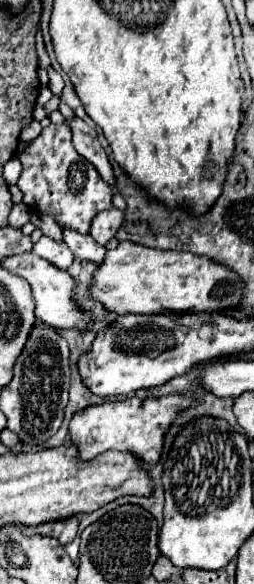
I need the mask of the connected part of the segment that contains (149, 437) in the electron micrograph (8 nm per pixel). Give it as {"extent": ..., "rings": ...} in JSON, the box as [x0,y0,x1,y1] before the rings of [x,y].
{"extent":[69,394,191,466],"rings":[[[177,394],[161,396],[161,398],[145,398],[143,402],[139,398],[127,398],[121,402],[103,402],[99,406],[89,406],[89,408],[75,412],[71,418],[71,424],[69,424],[69,436],[71,436],[73,446],[79,450],[81,460],[91,460],[107,450],[119,450],[119,452],[129,452],[129,454],[137,456],[143,466],[151,466],[151,464],[157,464],[157,460],[161,456],[163,436],[165,436],[169,424],[173,422],[175,412],[181,408],[187,408],[189,404],[191,404],[191,400],[177,396]]]}

